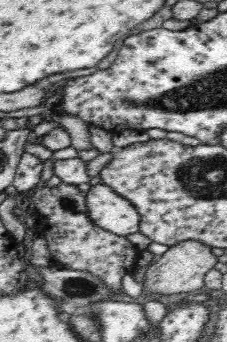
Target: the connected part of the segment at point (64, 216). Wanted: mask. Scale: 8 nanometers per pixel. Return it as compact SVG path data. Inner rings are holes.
M61 183L55 188L39 188L37 185L29 194L29 203L33 204L34 212L43 217L47 227L47 248L60 267L69 270L84 270L93 276L98 276L106 288L114 292L115 299L125 299L121 291L122 276L133 273L137 269L134 263L140 256L139 251L126 239L112 232L103 231L89 219L87 211L87 188L79 185Z

